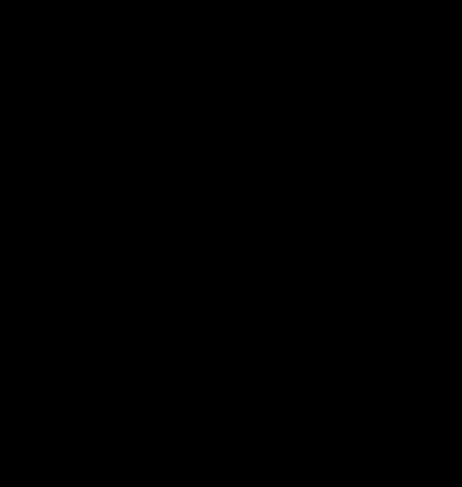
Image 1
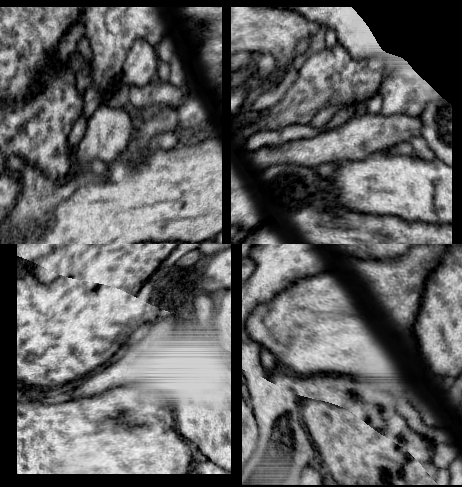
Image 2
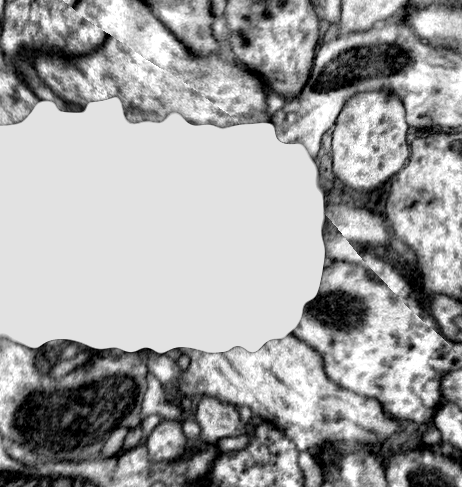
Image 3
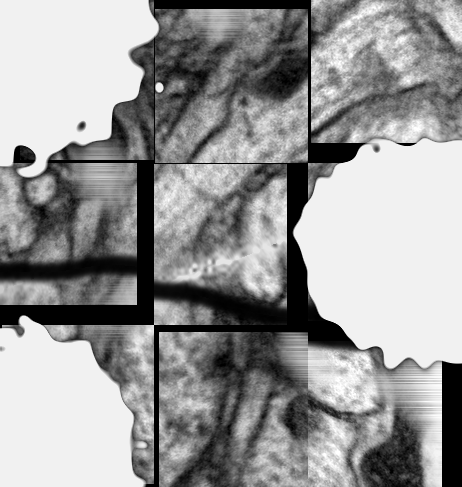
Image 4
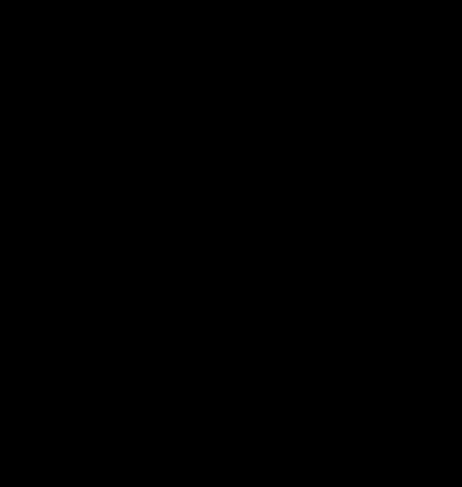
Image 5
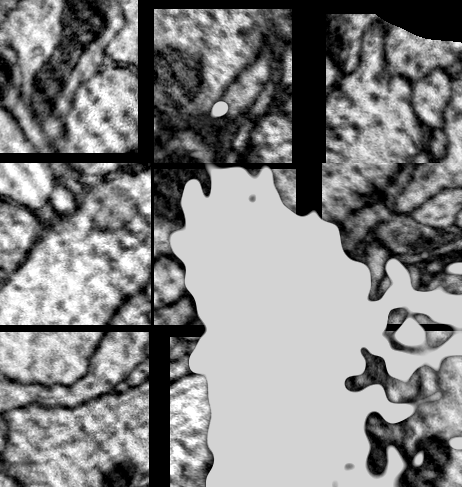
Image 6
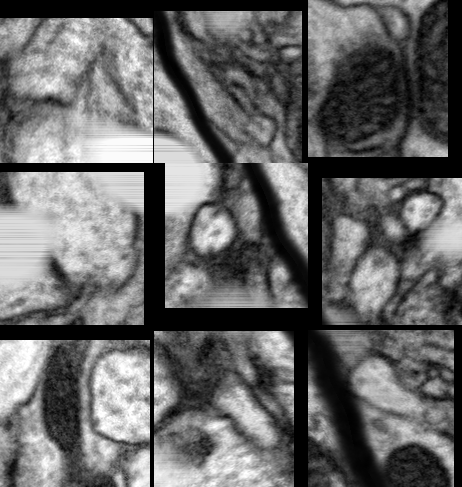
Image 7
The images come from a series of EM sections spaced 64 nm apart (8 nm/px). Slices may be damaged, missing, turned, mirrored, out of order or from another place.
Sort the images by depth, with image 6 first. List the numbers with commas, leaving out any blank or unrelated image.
6, 4, 7, 2, 3

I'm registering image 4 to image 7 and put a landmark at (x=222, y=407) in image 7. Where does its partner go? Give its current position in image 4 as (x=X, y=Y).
(x=271, y=385)

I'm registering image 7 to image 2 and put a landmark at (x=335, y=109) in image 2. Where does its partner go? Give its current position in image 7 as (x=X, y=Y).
(x=197, y=15)

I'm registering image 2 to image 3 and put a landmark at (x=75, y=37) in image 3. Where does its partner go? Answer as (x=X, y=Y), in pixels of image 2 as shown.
(x=447, y=309)

